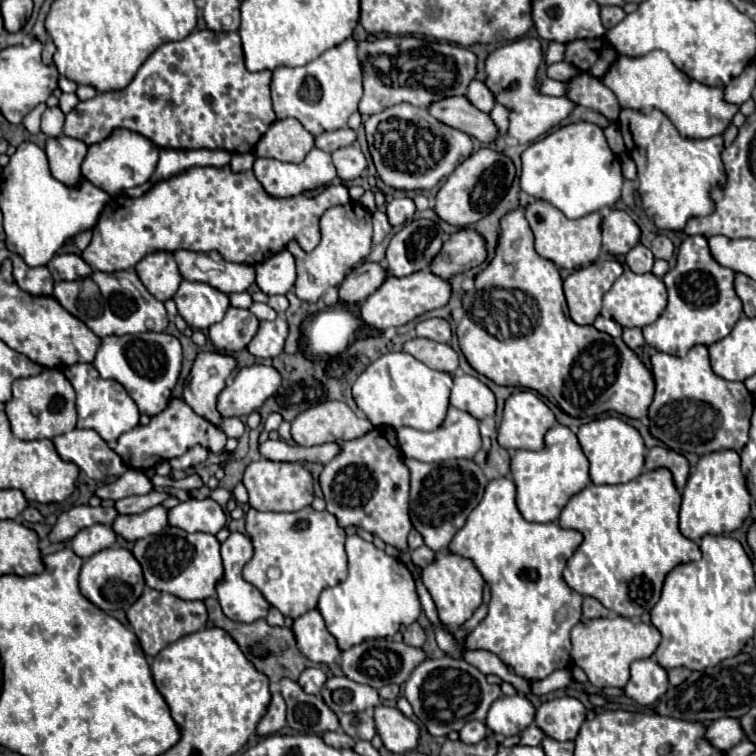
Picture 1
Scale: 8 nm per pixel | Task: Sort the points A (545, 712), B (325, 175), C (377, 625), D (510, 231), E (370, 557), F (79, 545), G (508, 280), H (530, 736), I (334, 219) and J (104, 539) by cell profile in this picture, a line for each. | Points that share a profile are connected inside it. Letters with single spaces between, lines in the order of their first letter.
A
B
C E
D G
F J
H
I

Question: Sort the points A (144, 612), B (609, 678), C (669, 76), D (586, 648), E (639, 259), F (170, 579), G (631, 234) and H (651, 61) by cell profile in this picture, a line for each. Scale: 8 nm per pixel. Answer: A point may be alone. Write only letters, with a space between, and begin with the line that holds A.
A
B D
C H
E
F
G

